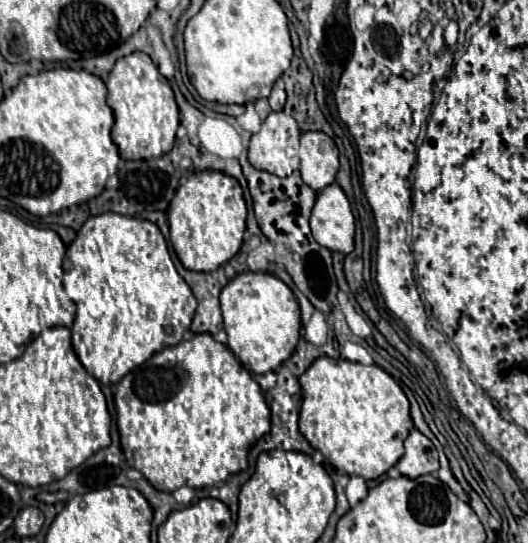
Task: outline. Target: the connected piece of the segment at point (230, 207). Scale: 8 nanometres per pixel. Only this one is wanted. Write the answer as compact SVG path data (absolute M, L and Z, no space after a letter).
M221 171L191 173L171 199L167 215L171 245L185 269L215 271L235 257L243 243L247 217L243 189L237 179Z

